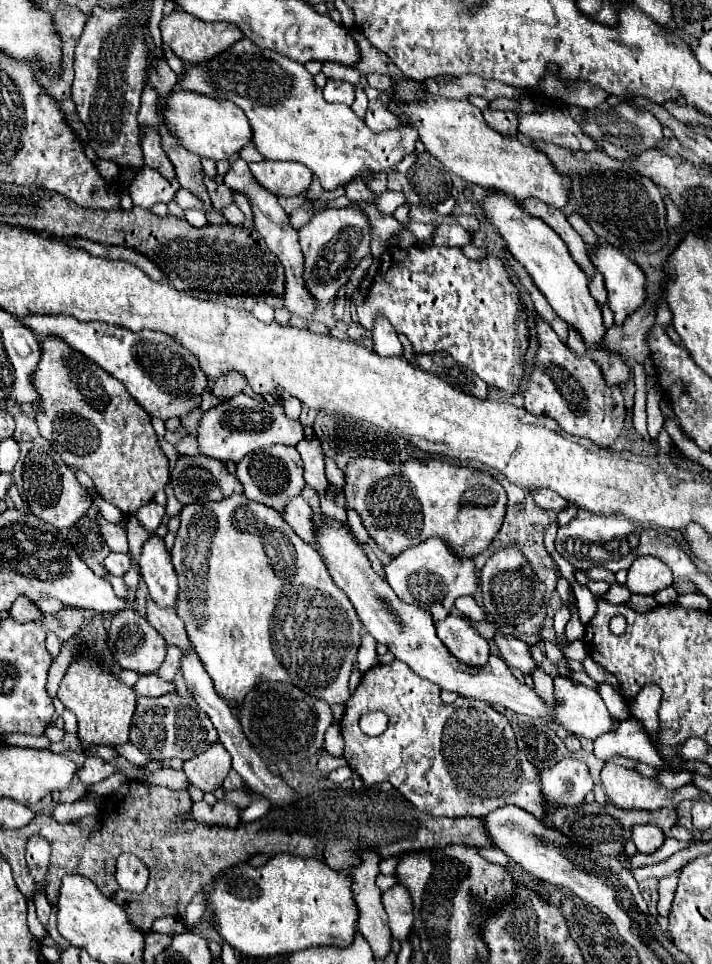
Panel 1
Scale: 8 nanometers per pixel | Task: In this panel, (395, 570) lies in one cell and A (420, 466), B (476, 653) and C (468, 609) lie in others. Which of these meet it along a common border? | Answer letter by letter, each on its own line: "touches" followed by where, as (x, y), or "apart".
A: touches (443, 541)
B: touches (444, 617)
C: touches (457, 598)

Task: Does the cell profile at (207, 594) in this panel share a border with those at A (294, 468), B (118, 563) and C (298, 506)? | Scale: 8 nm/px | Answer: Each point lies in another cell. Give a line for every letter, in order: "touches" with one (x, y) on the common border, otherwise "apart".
A: touches (261, 503)
B: apart
C: touches (294, 531)

